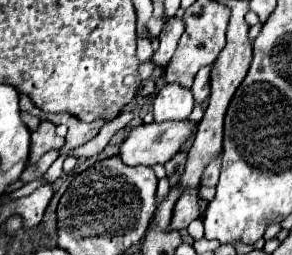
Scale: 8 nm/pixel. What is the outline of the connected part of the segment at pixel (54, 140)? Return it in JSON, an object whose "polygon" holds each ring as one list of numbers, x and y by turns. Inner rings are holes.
{"polygon":[[41,121,39,129,31,135,31,159,29,159,29,165,37,163,39,157,43,153,47,153,49,149,61,151,63,145,65,145,65,139,55,133,55,125,51,121]]}

